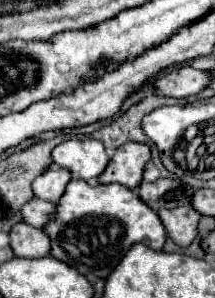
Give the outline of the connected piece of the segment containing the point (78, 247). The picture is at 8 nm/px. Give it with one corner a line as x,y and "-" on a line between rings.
73,179
67,185
67,191
57,203
55,217
43,229
51,237
51,255
75,267
87,279
107,279
135,243
161,249
167,239
159,215
137,191
119,183
89,185
83,179

